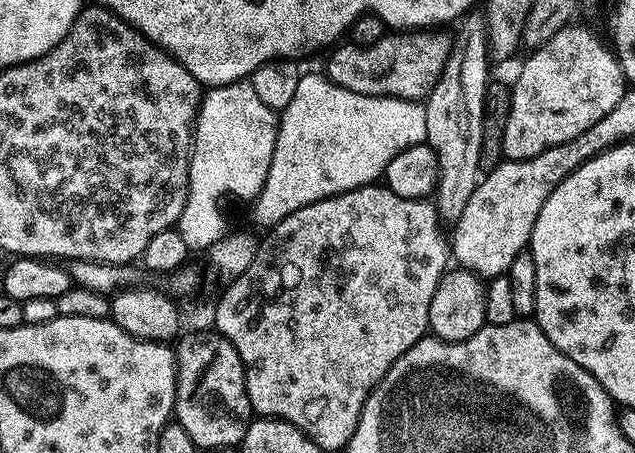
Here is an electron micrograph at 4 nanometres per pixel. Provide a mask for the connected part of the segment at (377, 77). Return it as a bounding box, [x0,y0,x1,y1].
[324,28,451,102]

